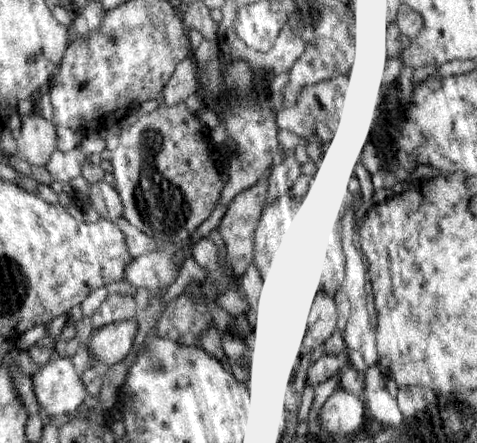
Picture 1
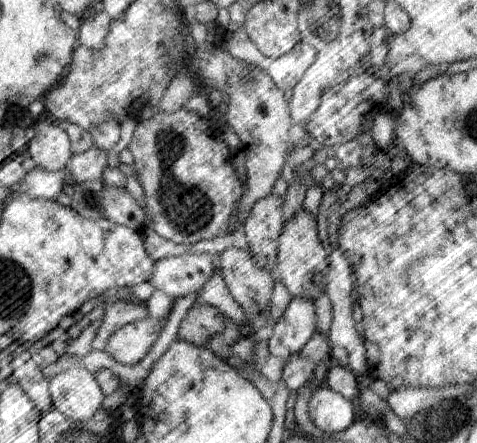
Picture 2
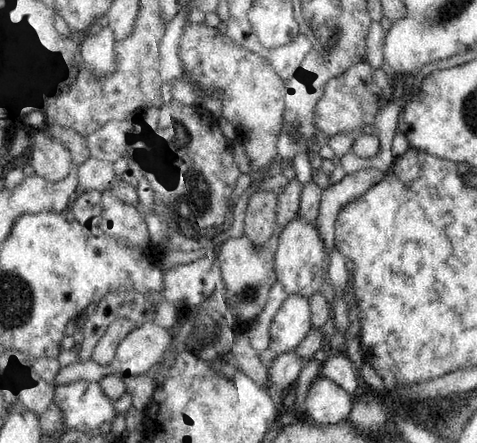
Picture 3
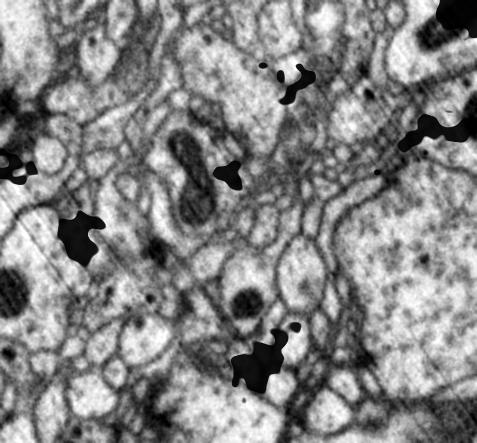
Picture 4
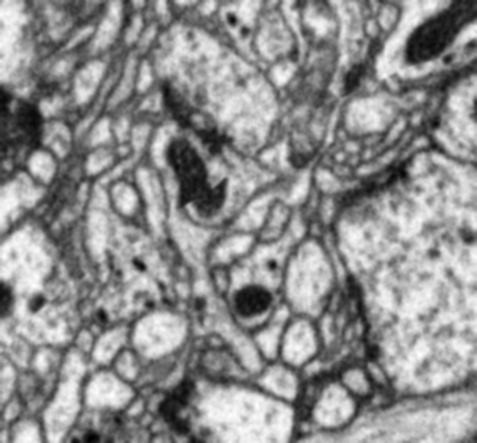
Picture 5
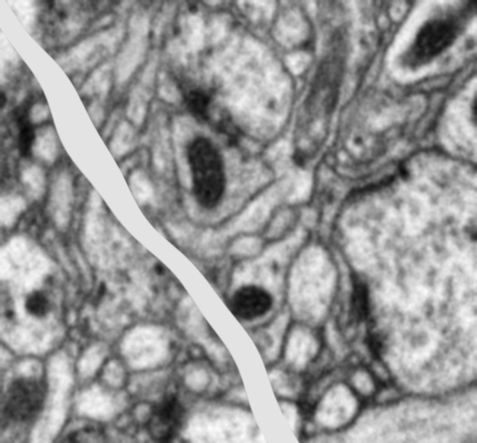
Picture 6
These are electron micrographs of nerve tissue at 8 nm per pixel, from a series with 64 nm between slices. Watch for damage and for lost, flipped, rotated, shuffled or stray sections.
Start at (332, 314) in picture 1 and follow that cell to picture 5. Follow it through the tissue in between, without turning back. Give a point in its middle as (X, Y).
(301, 344)

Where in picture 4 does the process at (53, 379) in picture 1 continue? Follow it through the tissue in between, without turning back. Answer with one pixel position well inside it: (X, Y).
(90, 397)

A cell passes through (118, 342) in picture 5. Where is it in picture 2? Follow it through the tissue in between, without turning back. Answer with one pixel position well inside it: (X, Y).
(121, 312)

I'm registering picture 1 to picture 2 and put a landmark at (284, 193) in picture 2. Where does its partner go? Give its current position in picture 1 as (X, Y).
(265, 190)

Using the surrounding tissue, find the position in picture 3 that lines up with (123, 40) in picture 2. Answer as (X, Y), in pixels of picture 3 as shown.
(125, 50)

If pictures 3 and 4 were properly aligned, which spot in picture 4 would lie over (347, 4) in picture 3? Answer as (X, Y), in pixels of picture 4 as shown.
(349, 14)

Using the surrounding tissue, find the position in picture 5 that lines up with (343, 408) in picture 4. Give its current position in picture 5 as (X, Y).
(351, 403)

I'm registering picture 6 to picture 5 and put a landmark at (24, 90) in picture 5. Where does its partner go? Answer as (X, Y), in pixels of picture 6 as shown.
(20, 93)

